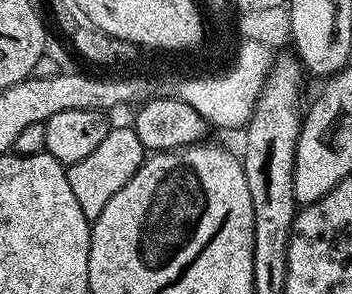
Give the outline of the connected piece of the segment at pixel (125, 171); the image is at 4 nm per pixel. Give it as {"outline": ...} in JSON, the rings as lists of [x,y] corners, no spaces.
{"outline":[[[113,126],[106,133],[106,137],[102,137],[98,149],[94,149],[94,153],[90,153],[90,157],[71,164],[67,168],[70,189],[78,201],[78,206],[81,207],[82,213],[89,221],[94,221],[100,216],[102,209],[110,201],[110,197],[114,197],[114,193],[118,193],[118,189],[122,189],[126,185],[126,181],[130,181],[130,177],[134,177],[134,173],[138,173],[145,158],[146,152],[144,146],[138,141],[138,133],[131,126]]]}

